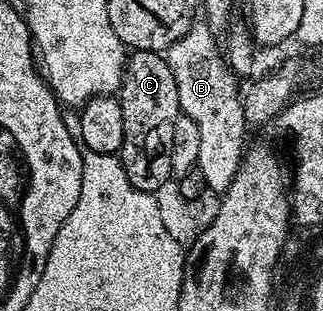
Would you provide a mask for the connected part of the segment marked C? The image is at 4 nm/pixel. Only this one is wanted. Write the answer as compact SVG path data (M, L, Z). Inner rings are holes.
M132 51L123 70L123 82L119 85L117 99L121 114L125 117L125 138L117 153L131 185L142 192L154 194L159 187L172 179L171 155L173 154L173 126L181 115L178 104L177 85L166 59L158 52Z

